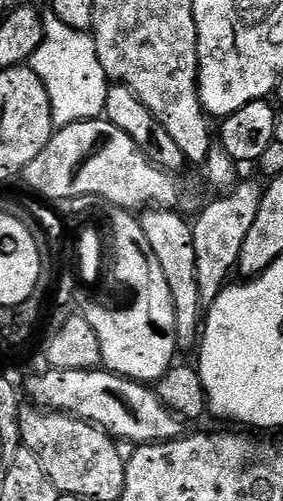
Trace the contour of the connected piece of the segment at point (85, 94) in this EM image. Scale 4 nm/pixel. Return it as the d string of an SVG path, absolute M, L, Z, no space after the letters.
M54 17L45 18L42 43L32 54L30 66L42 85L46 85L53 128L59 129L104 115L110 80L102 69L102 61L98 61L96 41L89 32L70 29L70 25Z

